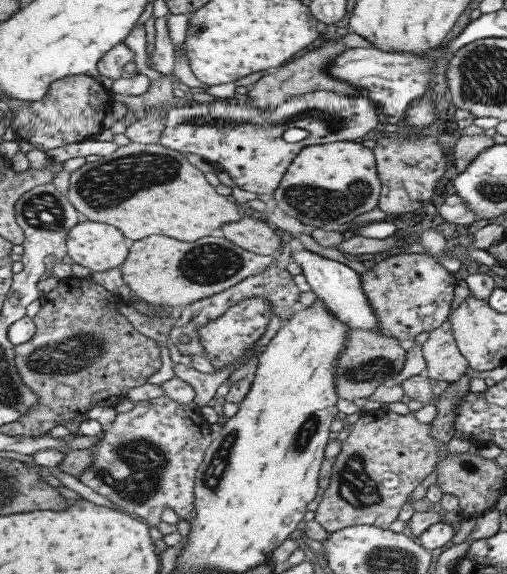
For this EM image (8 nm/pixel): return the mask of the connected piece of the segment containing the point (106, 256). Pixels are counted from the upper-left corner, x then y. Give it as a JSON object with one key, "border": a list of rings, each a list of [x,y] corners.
{"border":[[[90,220],[72,226],[66,236],[73,263],[88,267],[91,273],[120,268],[132,243],[117,227]]]}

